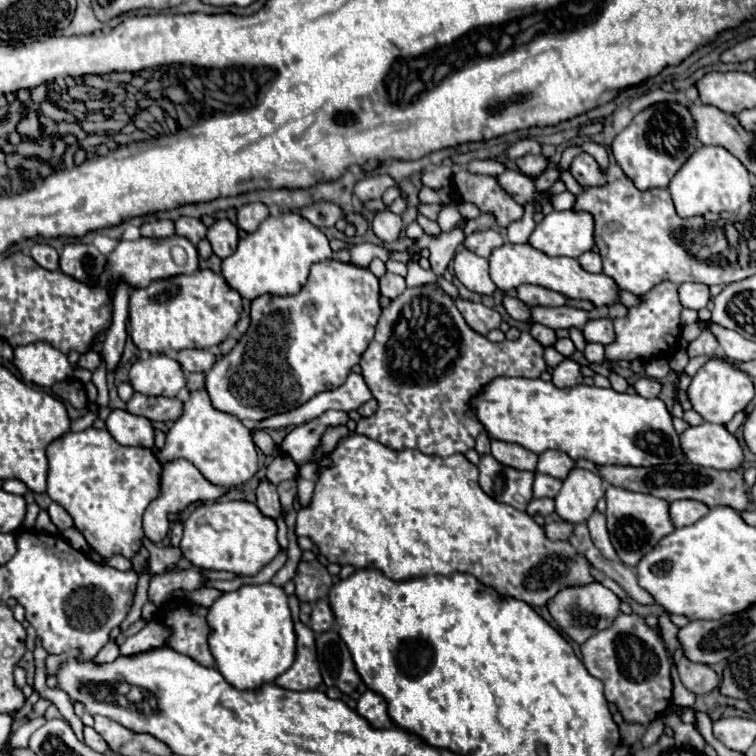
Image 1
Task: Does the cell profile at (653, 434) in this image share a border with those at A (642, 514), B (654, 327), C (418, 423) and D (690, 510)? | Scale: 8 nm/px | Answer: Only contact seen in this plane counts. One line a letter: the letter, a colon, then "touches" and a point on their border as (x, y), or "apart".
A: apart
B: apart
C: touches (487, 383)
D: apart

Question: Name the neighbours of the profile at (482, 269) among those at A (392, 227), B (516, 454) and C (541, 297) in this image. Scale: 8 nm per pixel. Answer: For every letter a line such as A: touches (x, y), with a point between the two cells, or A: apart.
A: apart
B: apart
C: apart

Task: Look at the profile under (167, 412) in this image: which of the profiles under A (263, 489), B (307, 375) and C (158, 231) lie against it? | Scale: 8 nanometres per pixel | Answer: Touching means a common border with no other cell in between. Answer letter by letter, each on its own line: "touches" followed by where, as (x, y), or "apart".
A: apart
B: apart
C: apart

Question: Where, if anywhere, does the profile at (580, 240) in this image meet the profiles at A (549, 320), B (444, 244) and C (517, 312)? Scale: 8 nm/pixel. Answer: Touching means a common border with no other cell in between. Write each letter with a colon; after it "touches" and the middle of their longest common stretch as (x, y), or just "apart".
A: apart
B: apart
C: apart

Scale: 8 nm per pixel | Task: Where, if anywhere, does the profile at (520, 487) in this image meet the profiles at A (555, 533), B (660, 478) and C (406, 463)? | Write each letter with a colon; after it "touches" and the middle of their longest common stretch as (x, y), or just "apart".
A: apart
B: apart
C: touches (492, 497)

